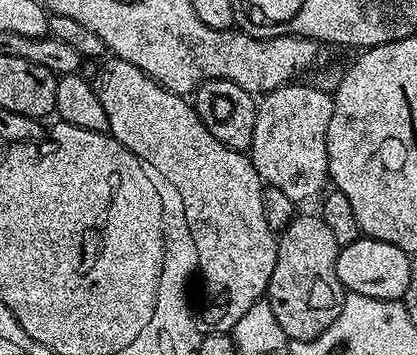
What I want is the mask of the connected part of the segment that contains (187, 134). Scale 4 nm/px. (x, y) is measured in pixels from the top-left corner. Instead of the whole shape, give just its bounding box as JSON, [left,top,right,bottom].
[93,56,279,334]

